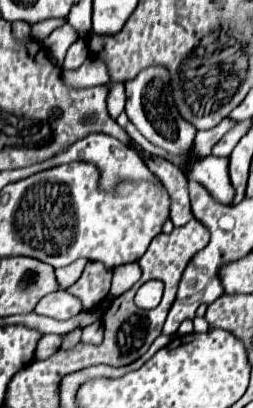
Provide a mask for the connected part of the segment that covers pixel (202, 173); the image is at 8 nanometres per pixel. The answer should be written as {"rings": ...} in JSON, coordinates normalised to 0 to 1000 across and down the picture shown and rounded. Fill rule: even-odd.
{"rings":[[[810,385],[802,395],[755,395],[747,439],[787,444],[866,498],[905,502],[921,493],[929,463],[913,463],[913,444],[897,434],[897,390]]]}

